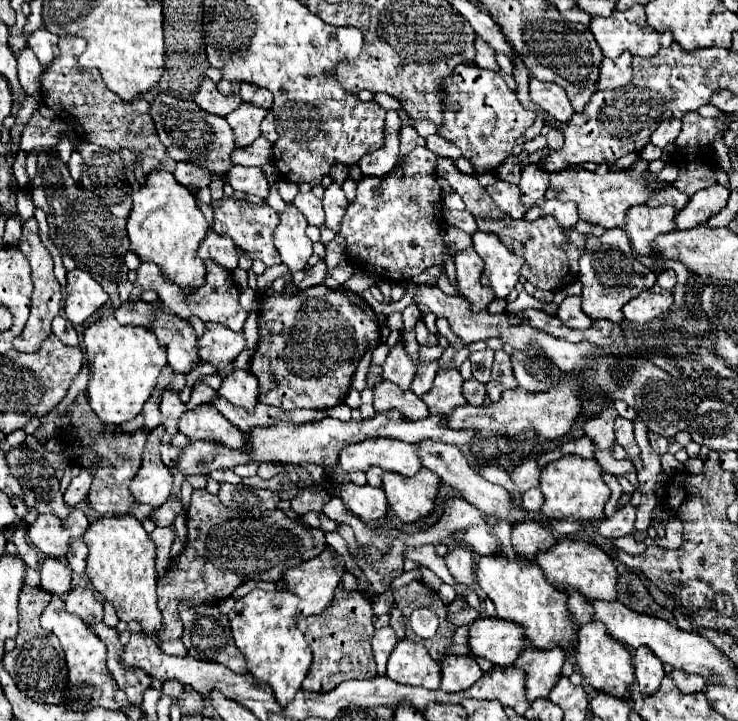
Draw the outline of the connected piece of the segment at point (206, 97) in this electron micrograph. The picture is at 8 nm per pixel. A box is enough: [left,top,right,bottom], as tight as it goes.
[194,76,242,116]

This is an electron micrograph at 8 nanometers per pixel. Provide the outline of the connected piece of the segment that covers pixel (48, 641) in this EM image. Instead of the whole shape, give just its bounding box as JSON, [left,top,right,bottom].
[4,586,68,704]

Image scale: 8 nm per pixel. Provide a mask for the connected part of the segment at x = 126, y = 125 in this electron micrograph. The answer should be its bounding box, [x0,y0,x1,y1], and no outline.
[42,36,167,174]

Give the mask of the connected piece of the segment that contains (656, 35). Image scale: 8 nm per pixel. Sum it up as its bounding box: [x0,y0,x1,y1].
[590,4,662,58]

